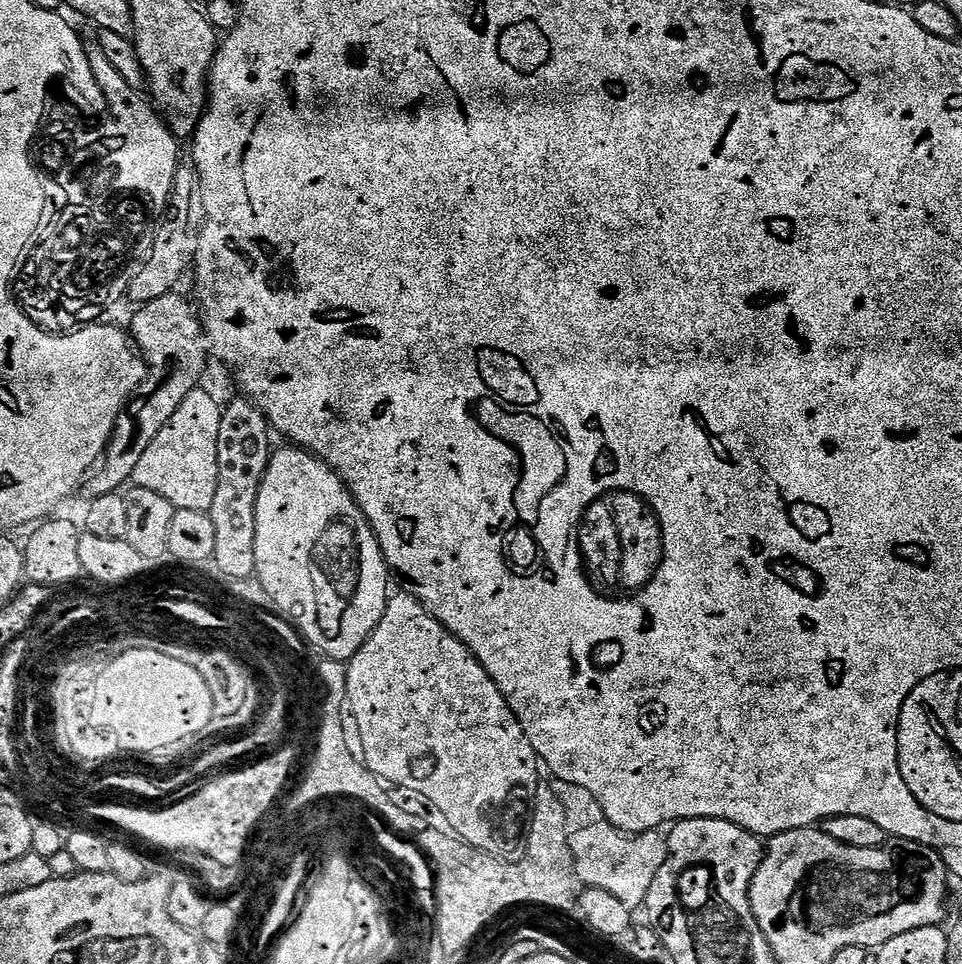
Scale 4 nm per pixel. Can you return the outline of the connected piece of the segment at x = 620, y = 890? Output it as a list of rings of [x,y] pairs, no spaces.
[[[607,822],[577,827],[568,837],[576,880],[589,888],[606,890],[628,909],[643,909],[650,886],[654,886],[654,878],[658,878],[658,870],[668,857],[668,841],[660,834],[656,830],[624,832]]]

